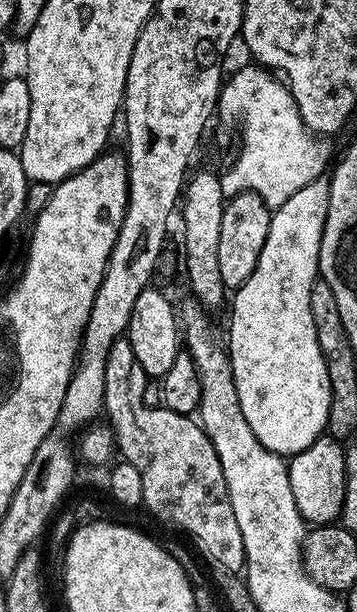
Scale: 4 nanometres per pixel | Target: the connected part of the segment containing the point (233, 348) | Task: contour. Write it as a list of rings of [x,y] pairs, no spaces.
[[[325,173],[309,185],[305,185],[294,193],[289,201],[280,208],[272,210],[271,224],[269,225],[269,237],[265,237],[265,245],[257,257],[257,265],[253,273],[234,292],[235,300],[231,303],[231,315],[235,318],[235,335],[226,336],[225,346],[227,354],[231,357],[231,372],[237,389],[237,397],[241,405],[241,413],[245,413],[245,421],[249,421],[249,429],[253,429],[257,441],[265,445],[273,453],[290,457],[309,449],[313,441],[317,441],[328,430],[327,418],[329,417],[329,405],[331,404],[331,386],[329,385],[329,373],[325,369],[325,357],[321,357],[321,345],[317,345],[317,329],[313,325],[313,309],[309,309],[309,293],[313,289],[315,280],[320,278],[319,254],[321,253],[321,233],[325,229],[325,217],[329,217],[329,189],[331,188],[331,176]]]

